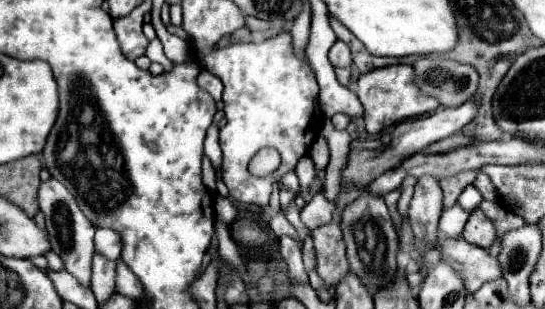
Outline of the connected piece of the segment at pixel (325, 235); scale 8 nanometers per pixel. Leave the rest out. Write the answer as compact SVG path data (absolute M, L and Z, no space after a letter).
M339 221L321 225L313 229L311 235L317 253L317 273L321 275L325 285L335 285L339 277L345 275L345 271L349 269Z

